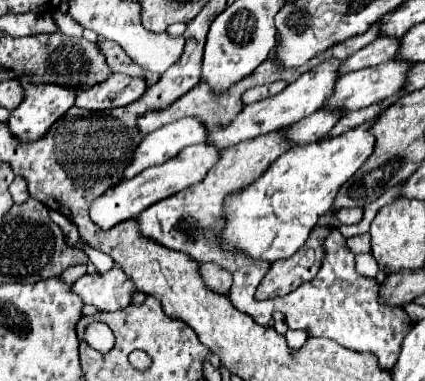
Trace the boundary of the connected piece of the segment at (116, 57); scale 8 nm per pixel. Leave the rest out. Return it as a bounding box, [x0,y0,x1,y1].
[99,40,159,85]

